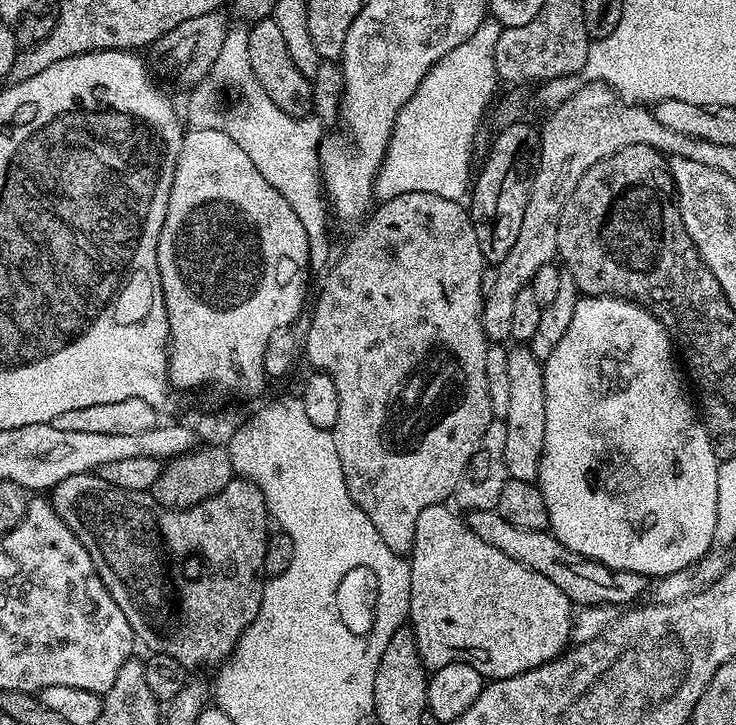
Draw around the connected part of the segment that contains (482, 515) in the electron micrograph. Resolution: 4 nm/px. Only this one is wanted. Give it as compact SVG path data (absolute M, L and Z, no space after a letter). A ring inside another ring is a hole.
M474 510L473 512L469 512L466 516L466 523L470 530L474 530L474 534L478 534L478 538L482 538L482 542L486 542L490 546L502 550L502 554L506 554L506 558L514 558L514 562L524 564L530 570L542 574L542 578L550 578L550 582L554 582L554 586L558 586L558 590L562 590L562 594L566 594L566 598L571 600L573 605L587 606L589 608L617 606L616 604L628 604L624 606L632 606L637 602L643 601L640 599L647 592L649 595L649 577L643 576L640 572L607 568L604 564L600 564L596 560L588 560L584 556L570 551L566 546L562 546L558 542L558 538L552 535L551 531L545 530L539 532L538 530L526 530L522 526L514 526L510 522L506 522L506 518L502 518L500 513L495 510Z

